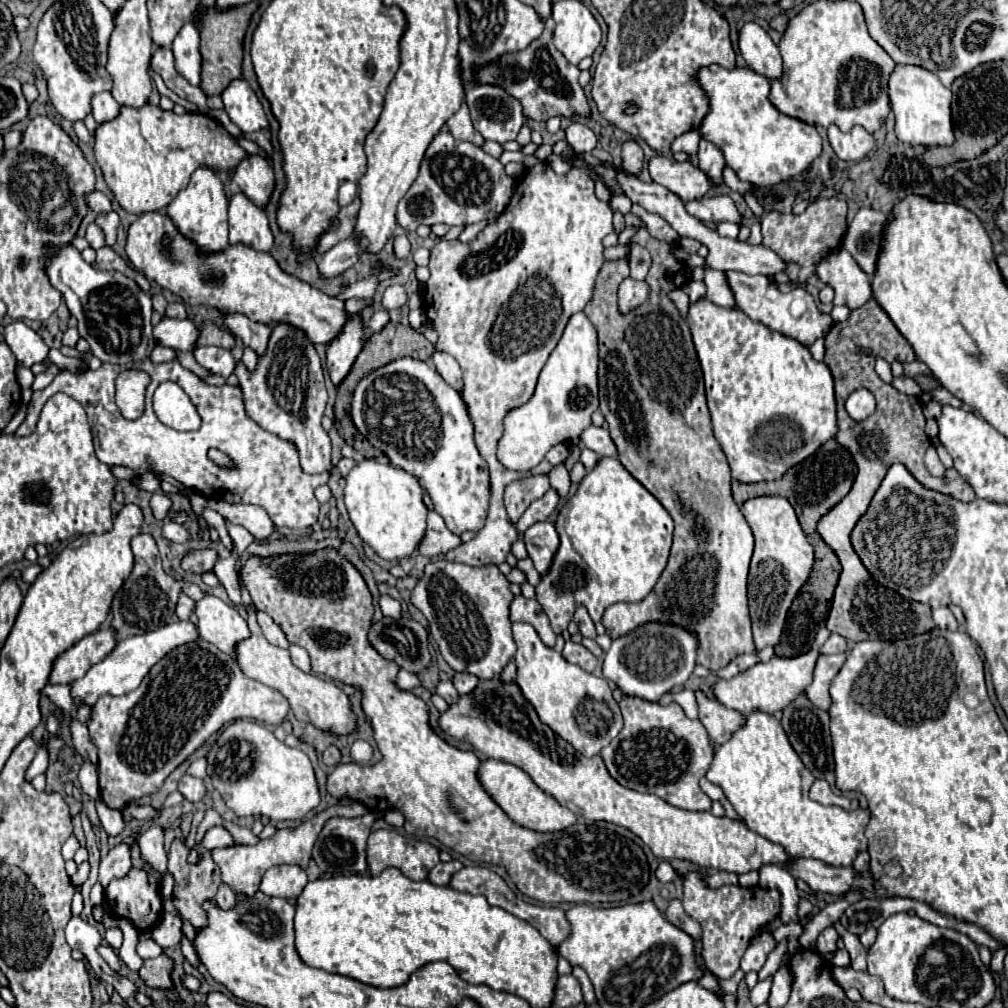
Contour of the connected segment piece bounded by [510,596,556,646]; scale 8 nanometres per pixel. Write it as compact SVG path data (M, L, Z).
M514 596L512 604L510 604L510 620L512 622L522 620L522 622L532 624L536 628L538 636L542 638L542 642L546 646L554 646L556 634L552 632L548 616L542 612L542 608L540 608L540 604L536 600L524 598L524 596Z

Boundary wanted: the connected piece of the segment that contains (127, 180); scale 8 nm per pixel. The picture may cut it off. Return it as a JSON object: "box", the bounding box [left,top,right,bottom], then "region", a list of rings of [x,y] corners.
{"box":[94,104,246,214],"region":[[[152,104],[142,108],[120,106],[118,116],[100,124],[94,132],[94,158],[102,168],[104,180],[118,204],[132,214],[166,208],[188,186],[198,166],[210,164],[216,170],[230,170],[244,156],[246,152],[210,116],[198,112],[178,116]]]}

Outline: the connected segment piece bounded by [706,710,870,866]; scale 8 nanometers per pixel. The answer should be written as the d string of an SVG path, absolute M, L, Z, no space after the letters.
M760 710L750 712L744 720L744 726L716 750L706 778L722 788L724 796L752 832L782 844L790 856L816 858L832 866L850 866L858 852L868 846L864 828L870 812L846 812L810 800L808 790L814 776L792 750L780 722Z

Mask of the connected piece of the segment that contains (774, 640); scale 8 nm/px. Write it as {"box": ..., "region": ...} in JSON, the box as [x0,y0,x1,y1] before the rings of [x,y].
{"box":[740,496,814,650],"region":[[[756,496],[752,500],[746,500],[740,506],[740,510],[756,538],[756,548],[752,554],[748,576],[748,604],[756,650],[760,650],[764,646],[778,644],[786,612],[794,596],[810,576],[814,550],[798,524],[794,508],[784,496]]]}

